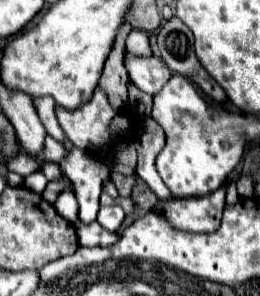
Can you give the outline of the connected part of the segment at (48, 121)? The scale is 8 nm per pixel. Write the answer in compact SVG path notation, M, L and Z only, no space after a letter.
M45 96L45 98L39 98L39 100L33 100L35 106L37 106L37 112L39 112L39 118L47 130L49 136L53 136L55 140L59 140L67 150L73 148L73 144L67 140L65 132L61 130L59 122L57 122L57 116L55 116L55 100L51 100L51 96Z

